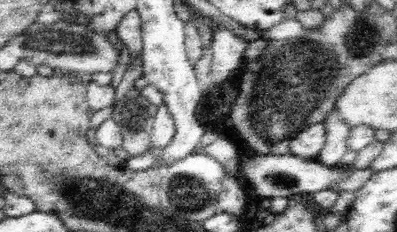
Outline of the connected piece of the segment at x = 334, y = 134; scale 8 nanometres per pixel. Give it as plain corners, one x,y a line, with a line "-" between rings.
333,107
329,114
322,120
326,130
326,141
320,150
317,160
328,167
340,165
340,160
347,154
347,136
351,127
339,118
339,113

